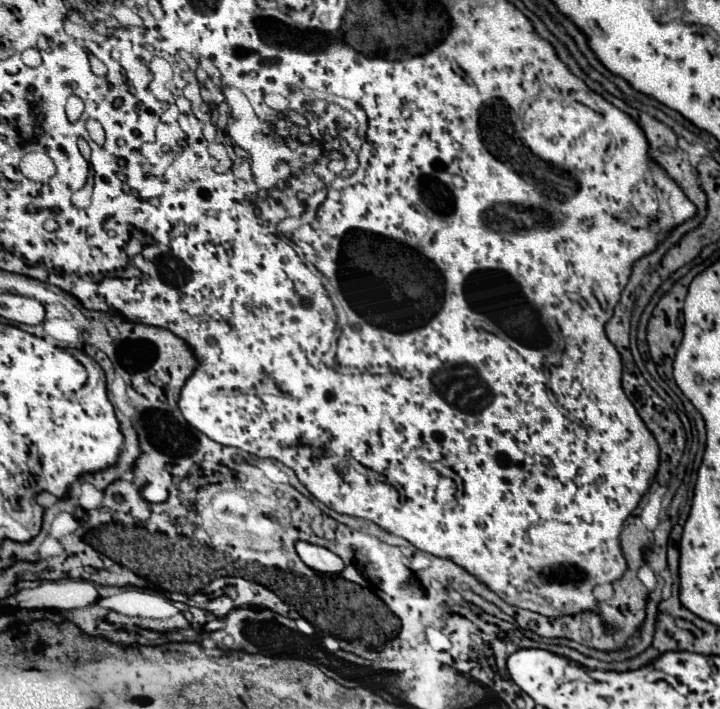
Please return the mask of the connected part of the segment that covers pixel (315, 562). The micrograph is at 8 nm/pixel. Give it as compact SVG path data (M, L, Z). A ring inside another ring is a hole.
M304 540L296 542L296 552L302 558L304 564L314 568L316 572L326 572L326 574L338 574L344 568L344 562L340 556L336 556L332 550L324 546L316 546Z

